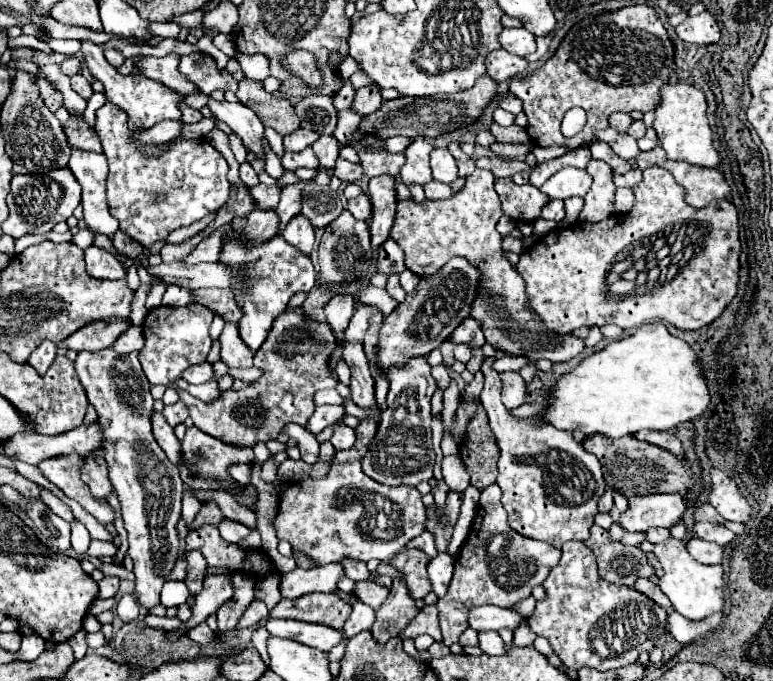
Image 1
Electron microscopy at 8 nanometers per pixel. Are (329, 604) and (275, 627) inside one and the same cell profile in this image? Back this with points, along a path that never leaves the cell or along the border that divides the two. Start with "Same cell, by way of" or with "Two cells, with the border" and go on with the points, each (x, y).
Two cells, with the border (271, 618), (292, 619), (306, 621), (309, 623), (318, 623), (321, 625), (327, 625), (327, 627), (332, 627), (333, 629), (341, 630)

